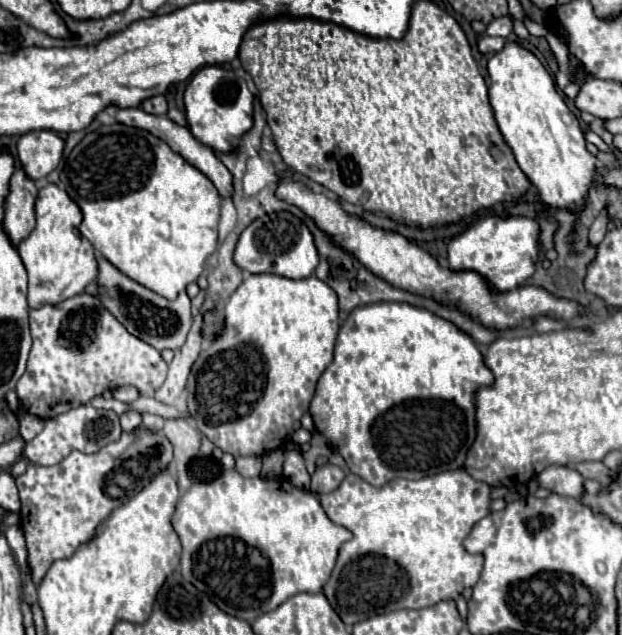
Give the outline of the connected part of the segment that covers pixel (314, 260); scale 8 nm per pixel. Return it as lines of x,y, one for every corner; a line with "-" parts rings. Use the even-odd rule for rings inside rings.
277,212
273,216
263,216
259,220
253,220
239,236
233,262
251,274
279,274
285,278
307,278
315,272
319,264
317,248
313,244
313,236
307,230
307,226
295,218
291,212

